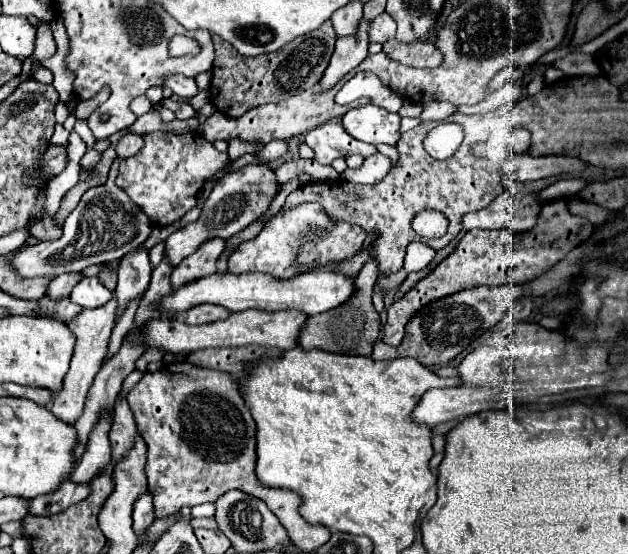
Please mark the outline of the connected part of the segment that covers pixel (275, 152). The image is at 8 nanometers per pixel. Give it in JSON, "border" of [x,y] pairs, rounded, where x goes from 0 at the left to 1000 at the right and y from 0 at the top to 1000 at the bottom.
{"border":[[[449,251],[449,255],[430,255],[427,262],[420,262],[420,269],[417,269],[411,280],[414,280],[414,287],[436,291],[436,287],[449,283],[449,280],[459,273],[459,258],[462,258],[462,251]]]}

